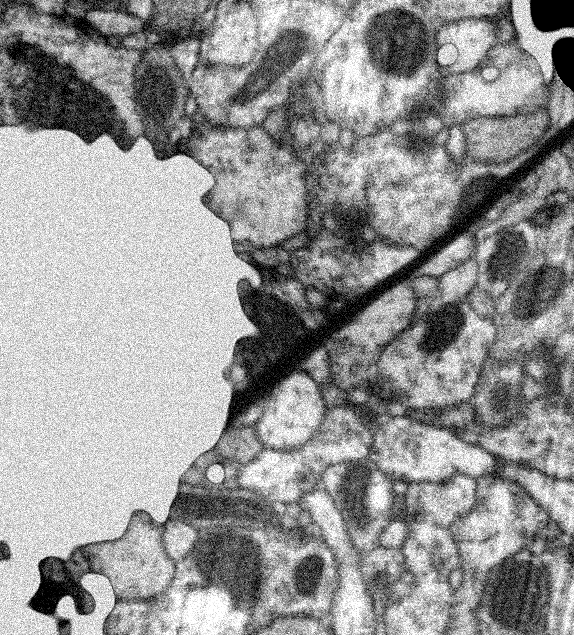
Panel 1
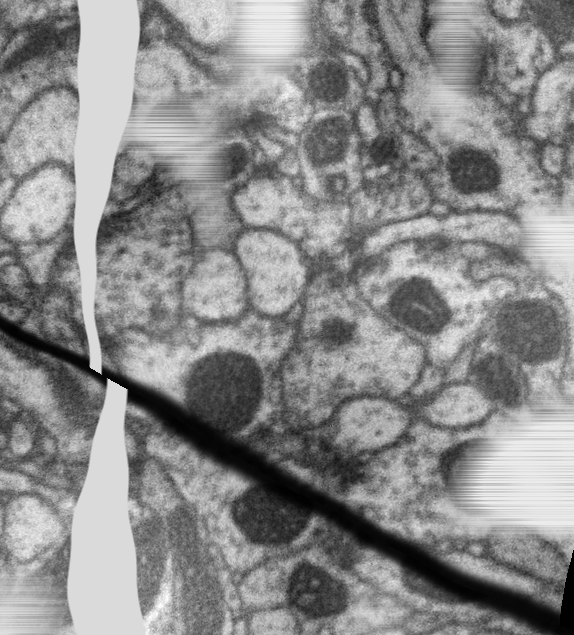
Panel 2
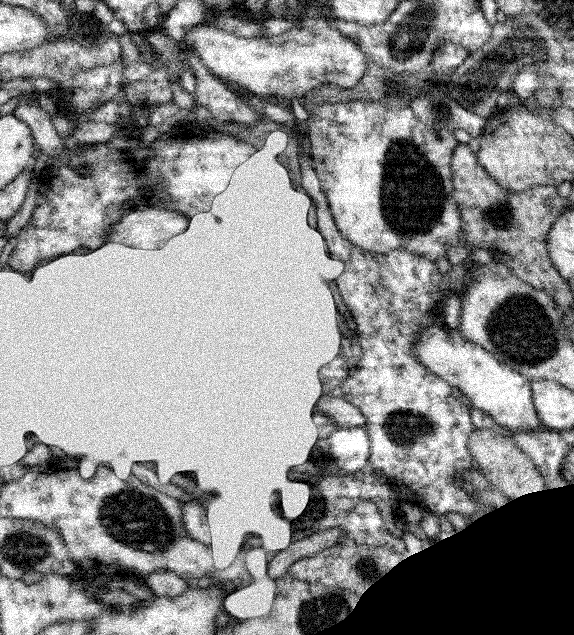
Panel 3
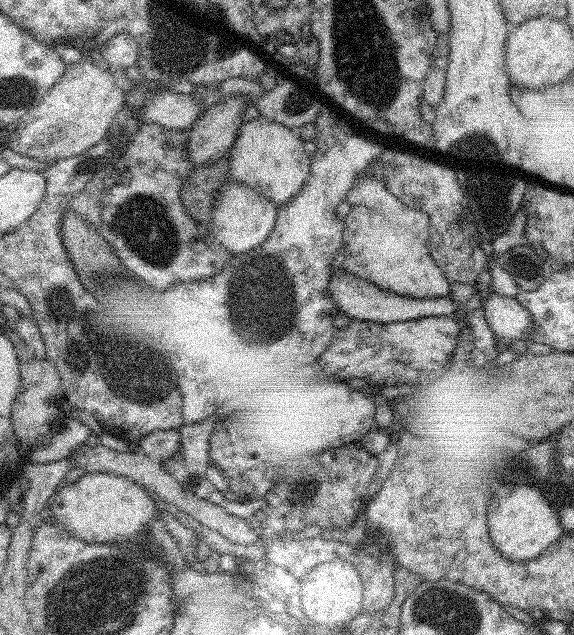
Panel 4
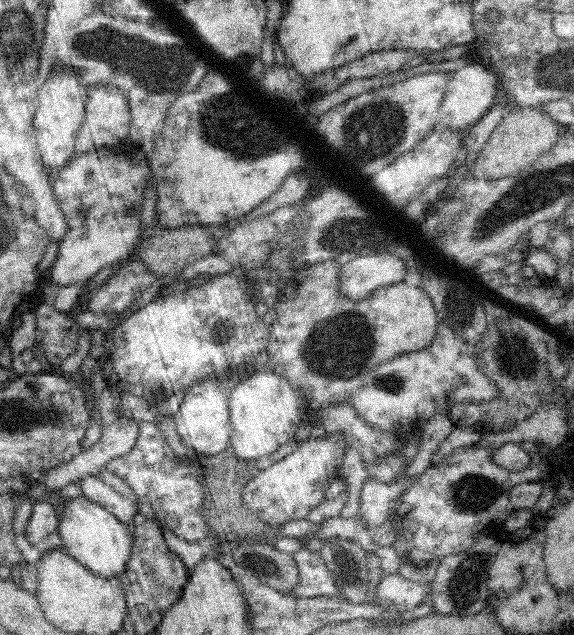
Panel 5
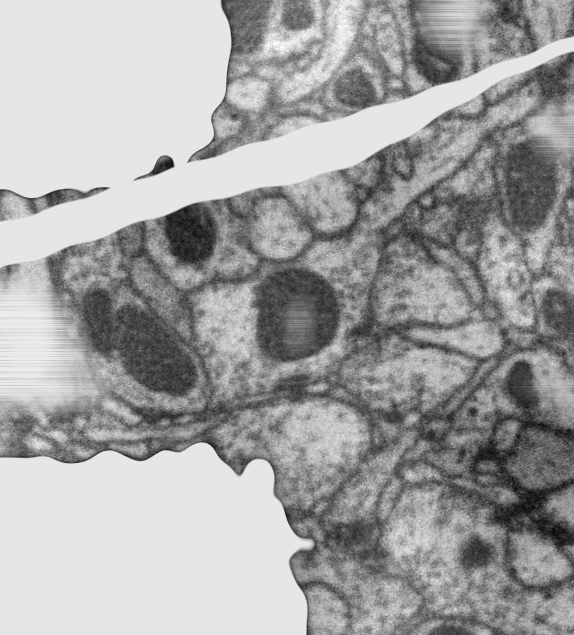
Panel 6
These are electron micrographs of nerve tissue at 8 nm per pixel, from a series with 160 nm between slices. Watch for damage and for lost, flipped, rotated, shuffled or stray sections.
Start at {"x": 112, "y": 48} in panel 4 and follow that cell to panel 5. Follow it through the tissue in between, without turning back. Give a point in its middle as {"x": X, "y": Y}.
{"x": 92, "y": 487}

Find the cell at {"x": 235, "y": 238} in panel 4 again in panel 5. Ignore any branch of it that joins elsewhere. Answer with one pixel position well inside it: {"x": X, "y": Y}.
{"x": 202, "y": 418}

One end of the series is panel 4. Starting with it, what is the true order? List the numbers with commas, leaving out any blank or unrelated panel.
4, 6, 1, 2, 3, 5

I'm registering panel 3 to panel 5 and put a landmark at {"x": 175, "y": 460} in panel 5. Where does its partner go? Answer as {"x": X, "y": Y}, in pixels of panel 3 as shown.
{"x": 80, "y": 232}

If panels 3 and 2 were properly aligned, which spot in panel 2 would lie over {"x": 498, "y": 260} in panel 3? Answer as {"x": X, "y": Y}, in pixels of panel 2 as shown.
{"x": 365, "y": 566}

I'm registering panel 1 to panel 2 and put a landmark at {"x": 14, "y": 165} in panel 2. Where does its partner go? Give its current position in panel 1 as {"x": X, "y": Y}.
{"x": 96, "y": 560}

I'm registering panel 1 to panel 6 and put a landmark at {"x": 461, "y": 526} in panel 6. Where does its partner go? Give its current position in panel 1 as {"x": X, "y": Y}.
{"x": 386, "y": 75}

